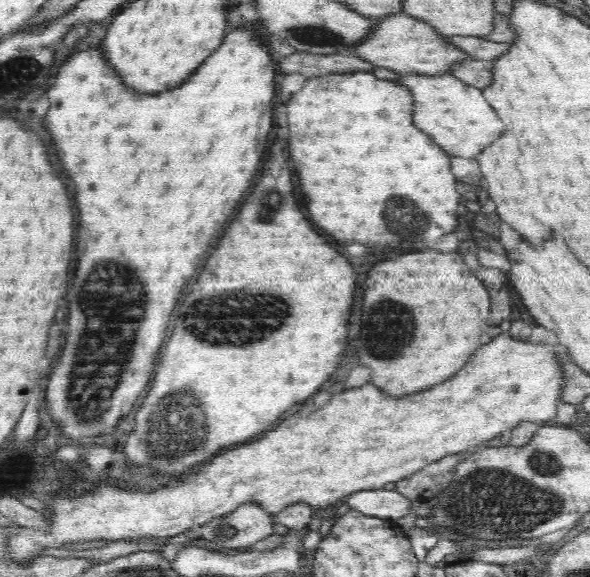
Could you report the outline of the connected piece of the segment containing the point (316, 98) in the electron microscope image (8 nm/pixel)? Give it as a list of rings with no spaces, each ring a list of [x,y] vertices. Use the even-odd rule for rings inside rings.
[[[355,71],[324,75],[324,77],[314,77],[310,81],[306,81],[306,85],[294,93],[294,101],[290,101],[286,105],[288,109],[288,129],[290,129],[290,157],[294,161],[294,169],[300,181],[300,189],[306,197],[306,207],[308,213],[312,215],[312,221],[330,237],[334,237],[336,241],[360,241],[360,243],[374,243],[374,245],[388,245],[392,243],[392,237],[400,239],[400,245],[404,245],[406,249],[428,249],[434,247],[434,243],[446,235],[452,233],[458,227],[458,213],[456,209],[466,197],[458,195],[456,191],[456,177],[450,171],[450,157],[446,151],[442,151],[430,135],[426,135],[424,131],[416,129],[412,123],[414,116],[415,101],[410,95],[407,87],[396,83],[395,80],[379,79],[374,76],[372,71]]]

